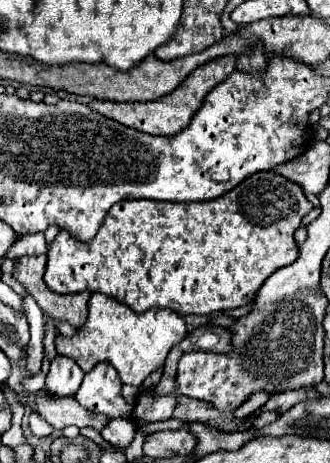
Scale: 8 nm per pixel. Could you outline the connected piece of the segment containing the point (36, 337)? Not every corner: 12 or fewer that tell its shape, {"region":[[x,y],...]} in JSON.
{"region":[[23,295],[31,325],[29,369],[43,359],[43,315],[37,301]]}

